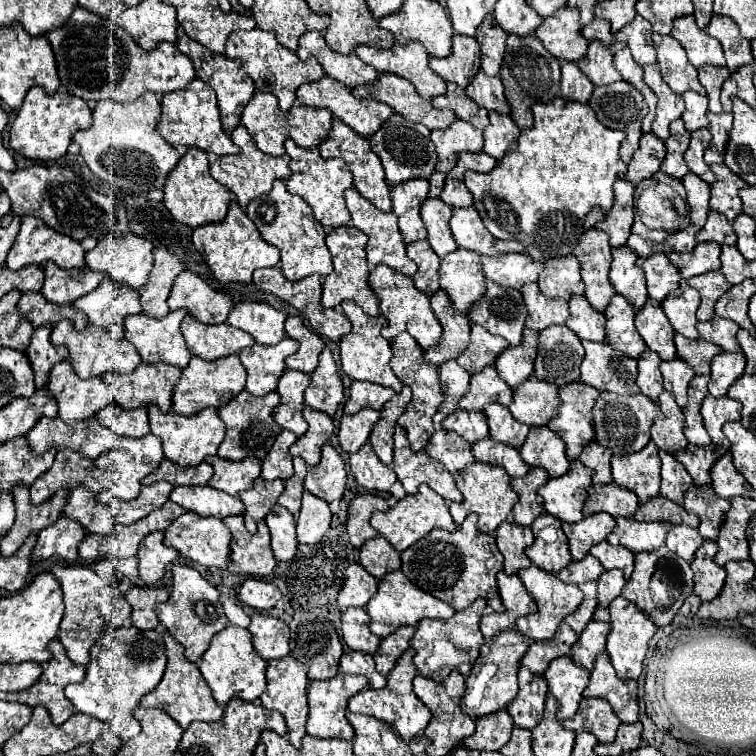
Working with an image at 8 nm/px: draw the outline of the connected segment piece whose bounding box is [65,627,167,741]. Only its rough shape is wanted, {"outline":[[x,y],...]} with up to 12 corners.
{"outline":[[117,627],[95,641],[65,695],[127,741],[133,709],[167,657],[157,631]]}

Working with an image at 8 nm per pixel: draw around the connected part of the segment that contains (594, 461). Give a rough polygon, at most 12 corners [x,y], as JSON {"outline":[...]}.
{"outline":[[591,441],[581,463],[593,471],[593,485],[613,483],[611,451]]}

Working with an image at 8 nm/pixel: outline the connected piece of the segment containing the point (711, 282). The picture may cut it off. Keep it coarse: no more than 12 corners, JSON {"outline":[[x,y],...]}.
{"outline":[[721,271],[691,277],[701,293],[699,321],[715,317],[715,301],[731,287]]}

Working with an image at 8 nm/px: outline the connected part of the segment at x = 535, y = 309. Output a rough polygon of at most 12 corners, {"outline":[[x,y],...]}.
{"outline":[[537,283],[521,287],[527,327],[541,331],[569,317],[563,299],[547,299]]}

